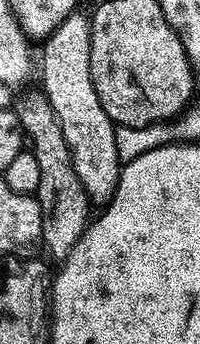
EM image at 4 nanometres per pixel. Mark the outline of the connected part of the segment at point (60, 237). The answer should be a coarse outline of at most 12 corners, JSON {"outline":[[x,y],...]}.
{"outline":[[49,101],[16,113],[40,179],[43,248],[64,262],[91,223],[63,126]]}

